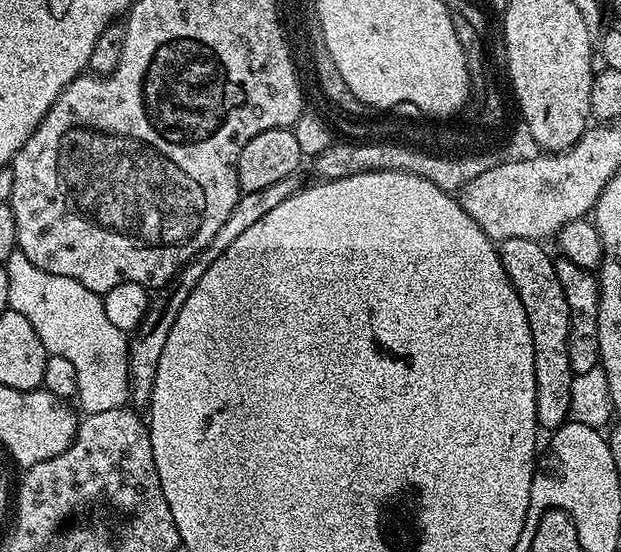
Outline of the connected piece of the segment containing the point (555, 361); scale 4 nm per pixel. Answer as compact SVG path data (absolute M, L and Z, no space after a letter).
M510 237L498 243L500 260L512 280L514 289L530 321L530 337L534 341L534 385L536 386L536 421L545 432L557 431L569 418L570 385L573 373L570 369L570 353L566 353L568 334L572 328L572 312L566 305L566 293L558 282L553 256L543 251L535 239Z

